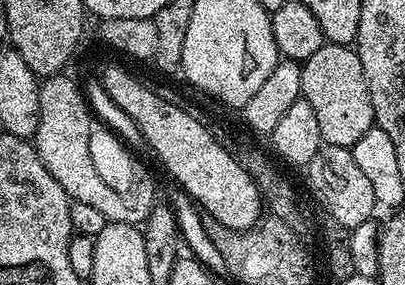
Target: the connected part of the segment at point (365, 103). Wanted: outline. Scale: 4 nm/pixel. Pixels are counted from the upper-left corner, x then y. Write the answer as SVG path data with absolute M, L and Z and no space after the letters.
M326 42L312 56L301 63L301 96L304 102L311 104L315 112L315 120L319 120L321 141L327 146L353 147L373 125L373 105L371 92L367 92L367 76L363 76L363 64L359 64L359 56L352 45L340 46L334 42Z

